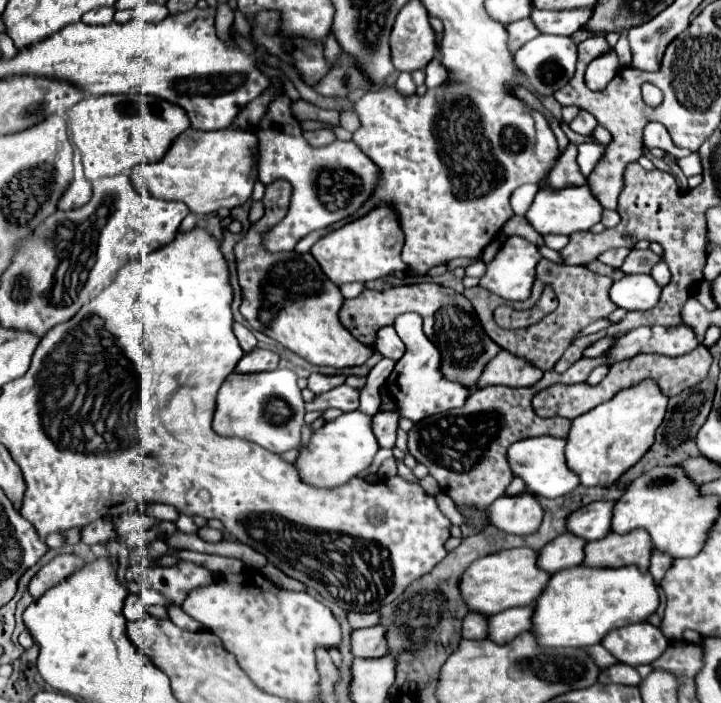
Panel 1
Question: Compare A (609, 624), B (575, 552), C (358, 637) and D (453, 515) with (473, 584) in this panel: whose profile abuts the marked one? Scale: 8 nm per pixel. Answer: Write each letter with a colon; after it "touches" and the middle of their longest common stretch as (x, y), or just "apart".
A: touches (542, 589)
B: touches (540, 567)
C: apart
D: apart

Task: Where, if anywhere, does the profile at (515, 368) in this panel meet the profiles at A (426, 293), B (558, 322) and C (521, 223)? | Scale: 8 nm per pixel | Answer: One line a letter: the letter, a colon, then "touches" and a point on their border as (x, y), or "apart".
A: touches (484, 367)
B: touches (523, 359)
C: apart

